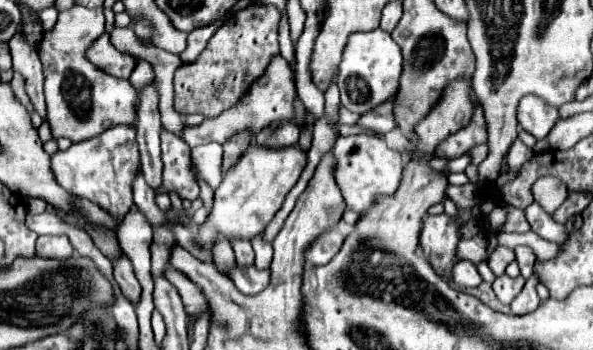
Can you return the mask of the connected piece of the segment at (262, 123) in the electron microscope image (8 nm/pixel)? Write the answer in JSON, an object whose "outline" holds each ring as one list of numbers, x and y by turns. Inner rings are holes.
{"outline":[[274,55,272,65,268,65,264,75,250,85,250,91,248,91,246,99,238,107,224,111,216,119,204,119,200,125,194,125,194,127,184,125,184,129,180,133,180,139,184,139,190,147,196,147,196,145,204,145,204,143,210,143,210,141,224,143,228,137,232,137,234,133,244,131,244,129,250,129,256,135,260,129,268,127,272,121,292,119,294,117,292,101,294,101,294,79,292,79,290,65,282,55]]}

